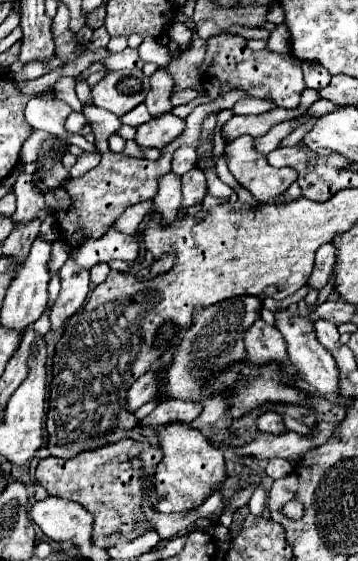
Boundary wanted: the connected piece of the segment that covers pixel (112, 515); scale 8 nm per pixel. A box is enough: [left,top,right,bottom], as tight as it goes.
[36,439,162,537]

